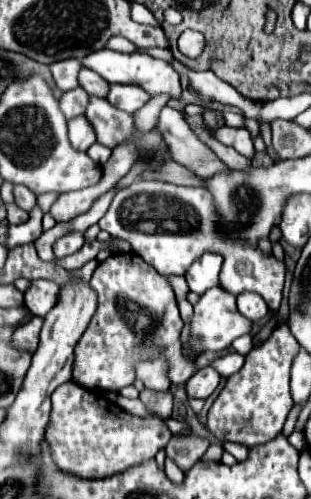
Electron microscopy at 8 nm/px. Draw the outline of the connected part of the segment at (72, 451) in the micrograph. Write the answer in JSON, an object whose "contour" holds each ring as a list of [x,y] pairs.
{"contour":[[[75,381],[63,383],[53,393],[53,411],[51,411],[51,419],[49,419],[49,427],[47,427],[47,443],[49,443],[55,465],[65,473],[73,473],[83,479],[103,479],[103,477],[123,473],[135,465],[141,465],[143,461],[153,459],[157,455],[157,451],[167,447],[171,437],[173,435],[167,429],[163,419],[135,417],[135,415],[127,413],[125,409],[117,407],[115,403],[103,405],[103,399],[95,391],[85,389],[83,385],[79,385]]]}

